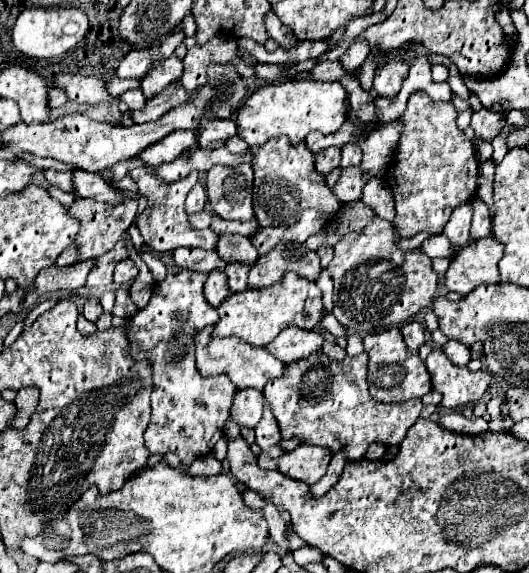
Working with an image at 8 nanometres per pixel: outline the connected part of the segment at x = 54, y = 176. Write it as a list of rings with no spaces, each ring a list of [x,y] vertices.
[[[46,169],[46,171],[44,171],[44,177],[46,177],[52,185],[60,187],[62,191],[66,191],[66,193],[70,193],[70,195],[74,195],[74,197],[80,197],[76,191],[72,191],[72,171]]]

